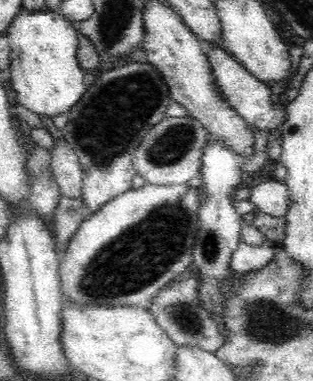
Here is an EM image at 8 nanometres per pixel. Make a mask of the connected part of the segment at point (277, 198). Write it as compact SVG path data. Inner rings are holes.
M271 178L259 185L249 186L250 197L247 200L258 211L281 219L288 211L287 191L288 188L283 182Z

